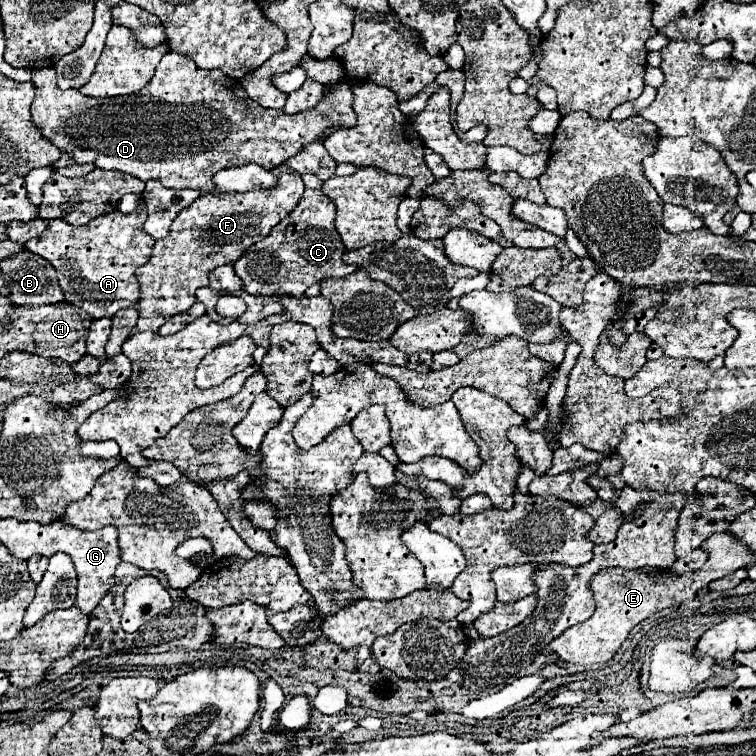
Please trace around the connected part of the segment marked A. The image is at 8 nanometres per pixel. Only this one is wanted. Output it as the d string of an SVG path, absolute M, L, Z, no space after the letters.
M141 202L131 214L113 210L91 220L85 226L73 226L65 220L51 220L49 228L35 236L25 248L49 260L57 270L59 286L65 294L65 302L83 308L91 318L113 316L117 310L133 306L139 300L139 282L135 268L143 266L155 244L155 238L143 232L147 220L147 208Z

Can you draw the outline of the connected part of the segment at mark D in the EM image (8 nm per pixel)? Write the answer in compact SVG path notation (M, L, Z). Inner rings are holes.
M167 52L157 70L155 70L155 76L151 78L151 82L141 88L135 96L117 96L117 98L93 98L93 96L83 96L81 90L59 90L57 88L57 78L55 78L55 70L53 68L41 68L41 70L33 70L33 78L31 82L35 84L35 100L31 104L31 120L35 126L39 126L41 134L47 136L47 140L51 140L57 148L61 148L63 152L69 152L77 164L85 164L85 162L93 162L97 168L103 168L103 170L119 170L119 172L127 172L143 182L147 180L159 180L163 186L167 188L195 188L195 190L201 190L201 192L211 192L213 190L213 182L211 182L211 176L221 170L221 168L227 168L227 166L243 166L243 164L249 164L249 162L255 162L267 170L287 162L291 156L295 156L295 152L301 150L301 146L309 144L309 142L315 142L319 140L319 136L331 128L331 126L337 126L337 124L345 124L345 126L355 126L355 112L351 108L353 104L353 92L351 92L351 86L347 82L337 82L333 84L331 88L327 88L323 92L323 98L319 100L319 104L307 112L297 112L295 116L291 114L285 114L283 110L269 110L269 108L263 108L259 106L257 102L253 102L243 86L239 84L239 80L235 78L229 78L227 74L219 72L219 70L201 70L189 56L181 56L177 52Z

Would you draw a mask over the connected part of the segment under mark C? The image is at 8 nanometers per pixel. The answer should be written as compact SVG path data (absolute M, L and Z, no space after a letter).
M305 174L303 182L305 194L299 200L297 208L289 216L285 216L269 236L247 248L243 256L233 264L235 274L239 274L239 278L243 280L243 288L249 294L303 296L311 284L321 282L323 278L345 278L351 272L359 270L359 266L343 264L341 260L341 256L345 254L345 246L333 226L335 204L323 194L323 182L315 174Z

